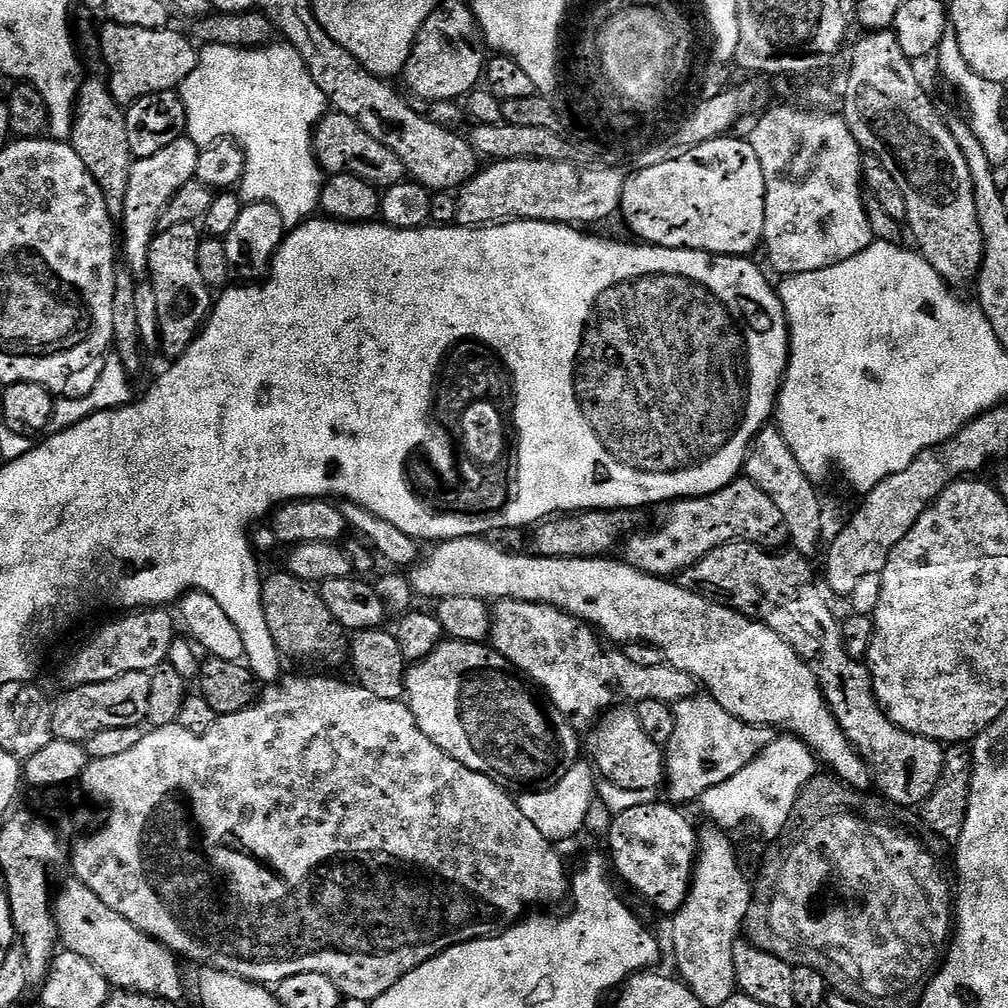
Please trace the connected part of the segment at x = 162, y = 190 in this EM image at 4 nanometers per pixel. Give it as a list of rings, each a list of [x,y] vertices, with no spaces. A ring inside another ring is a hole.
[[[185,138],[178,142],[170,142],[166,150],[158,150],[158,154],[133,163],[122,217],[122,258],[123,261],[125,258],[126,267],[133,276],[140,278],[143,277],[143,272],[145,275],[149,271],[148,255],[152,249],[152,242],[156,239],[160,216],[174,198],[174,194],[178,194],[182,186],[196,179],[200,150],[193,140]]]

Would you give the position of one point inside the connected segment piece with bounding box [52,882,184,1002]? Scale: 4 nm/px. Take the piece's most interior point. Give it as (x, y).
(131, 961)

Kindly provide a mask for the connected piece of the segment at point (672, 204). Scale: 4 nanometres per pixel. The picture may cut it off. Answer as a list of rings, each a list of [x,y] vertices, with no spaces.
[[[731,135],[721,136],[719,140],[702,142],[702,146],[685,150],[678,158],[670,162],[662,162],[662,166],[649,168],[637,167],[636,173],[629,175],[624,181],[622,198],[620,199],[619,215],[624,216],[628,228],[637,241],[651,244],[658,248],[693,248],[699,252],[711,252],[713,256],[746,256],[751,257],[752,251],[761,247],[766,222],[766,178],[762,178],[762,166],[758,163],[758,154],[754,154],[754,146],[747,140],[732,140]]]

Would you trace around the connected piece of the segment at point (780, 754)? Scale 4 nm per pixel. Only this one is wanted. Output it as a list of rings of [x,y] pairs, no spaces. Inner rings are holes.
[[[780,734],[772,739],[766,750],[762,750],[762,754],[758,754],[758,758],[754,758],[754,762],[750,762],[750,766],[742,766],[734,778],[726,778],[726,782],[710,786],[710,790],[700,796],[698,807],[721,830],[733,830],[749,820],[762,835],[775,838],[795,809],[799,792],[817,772],[815,754],[797,736]]]

